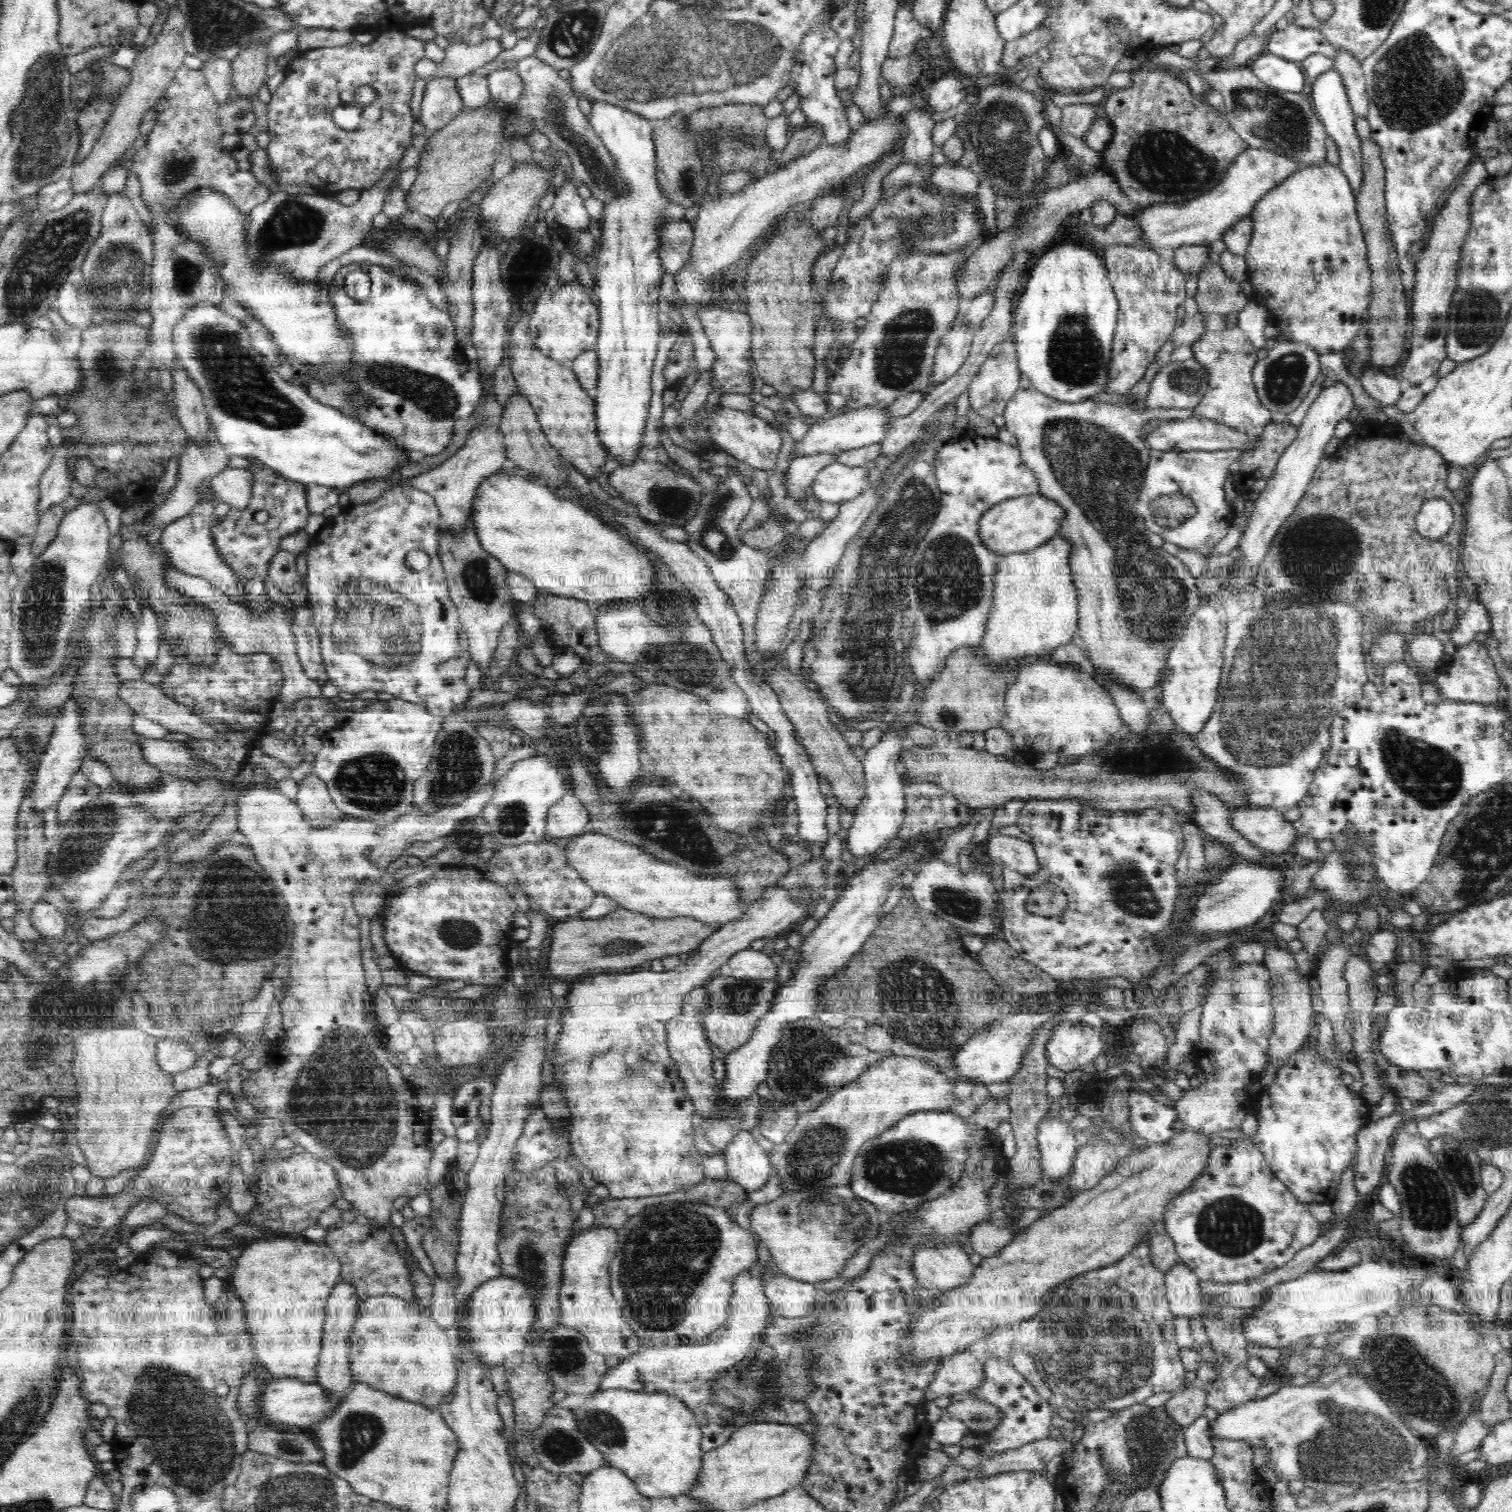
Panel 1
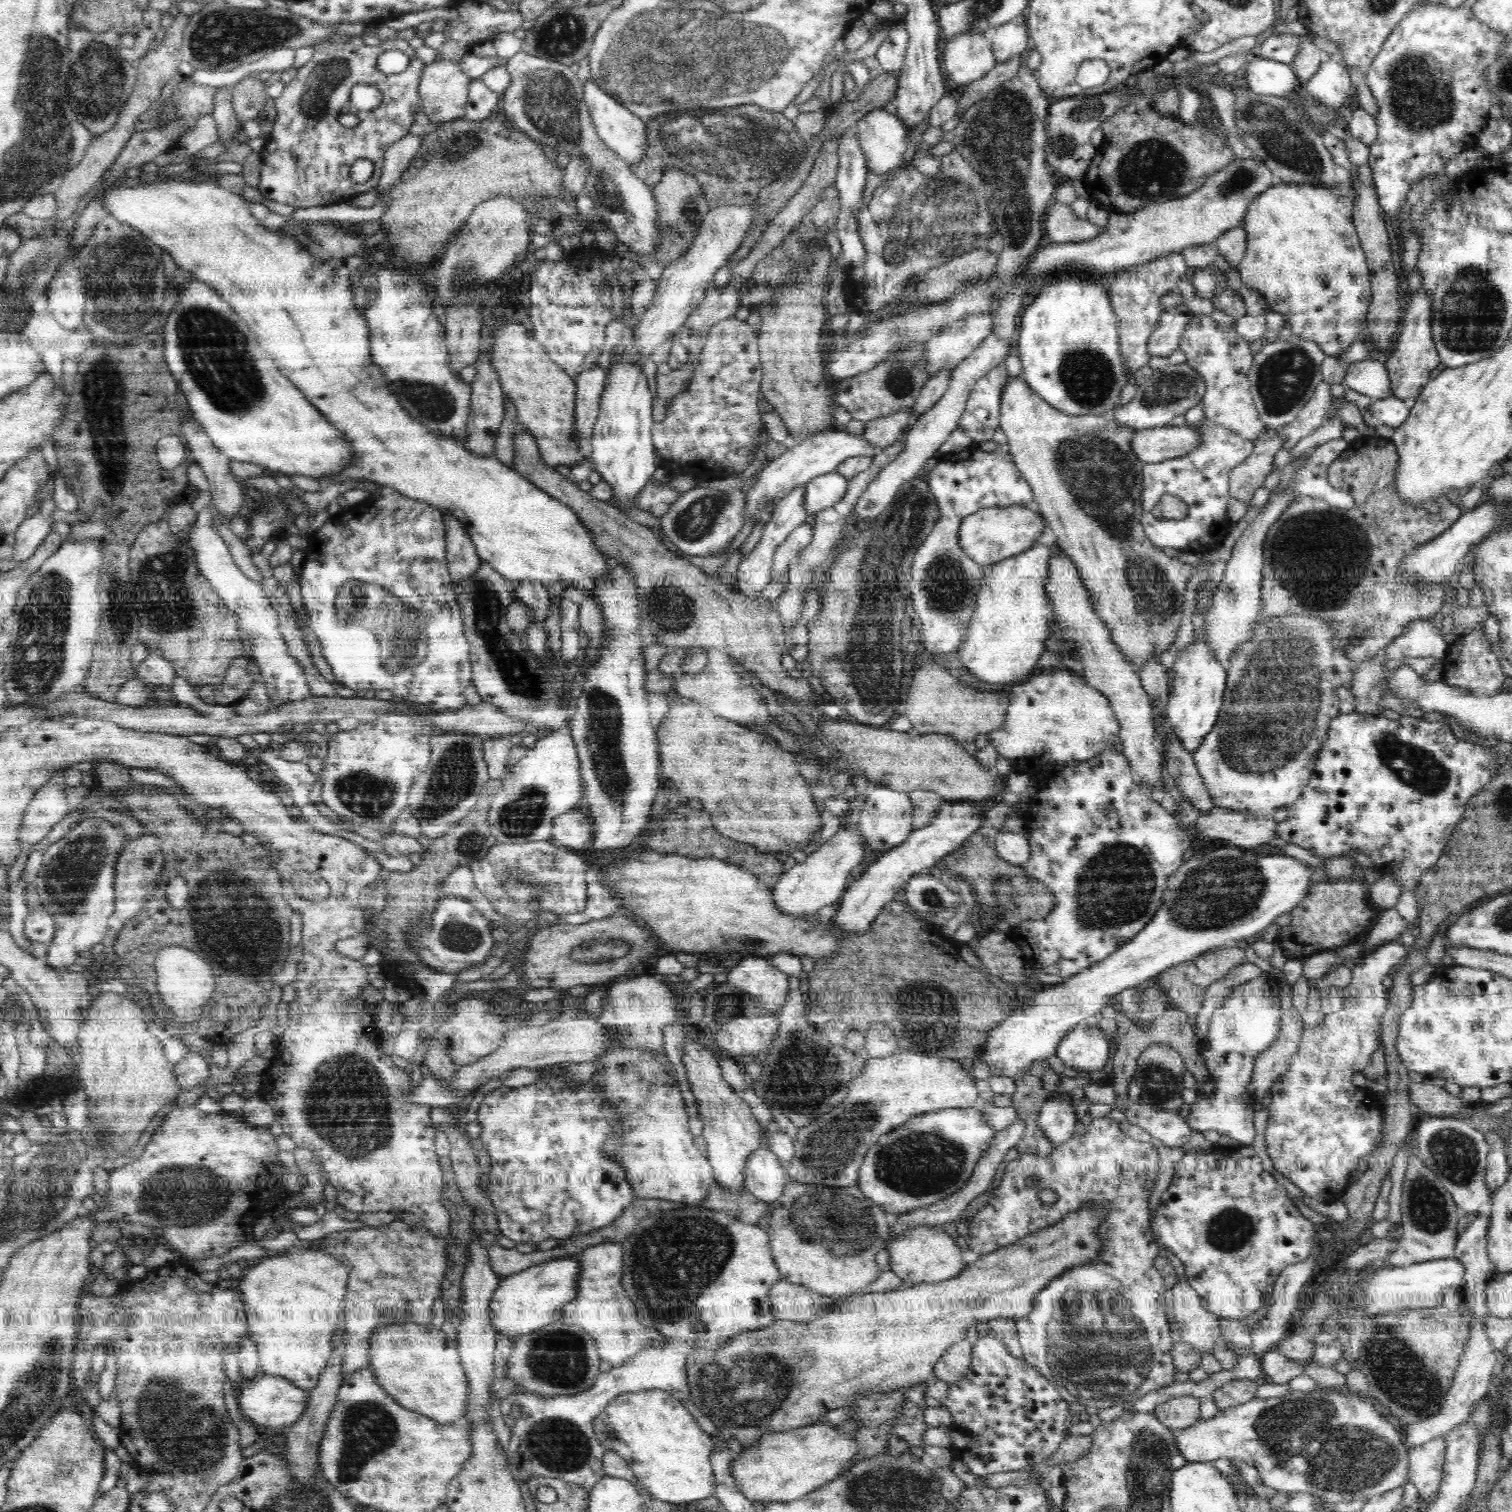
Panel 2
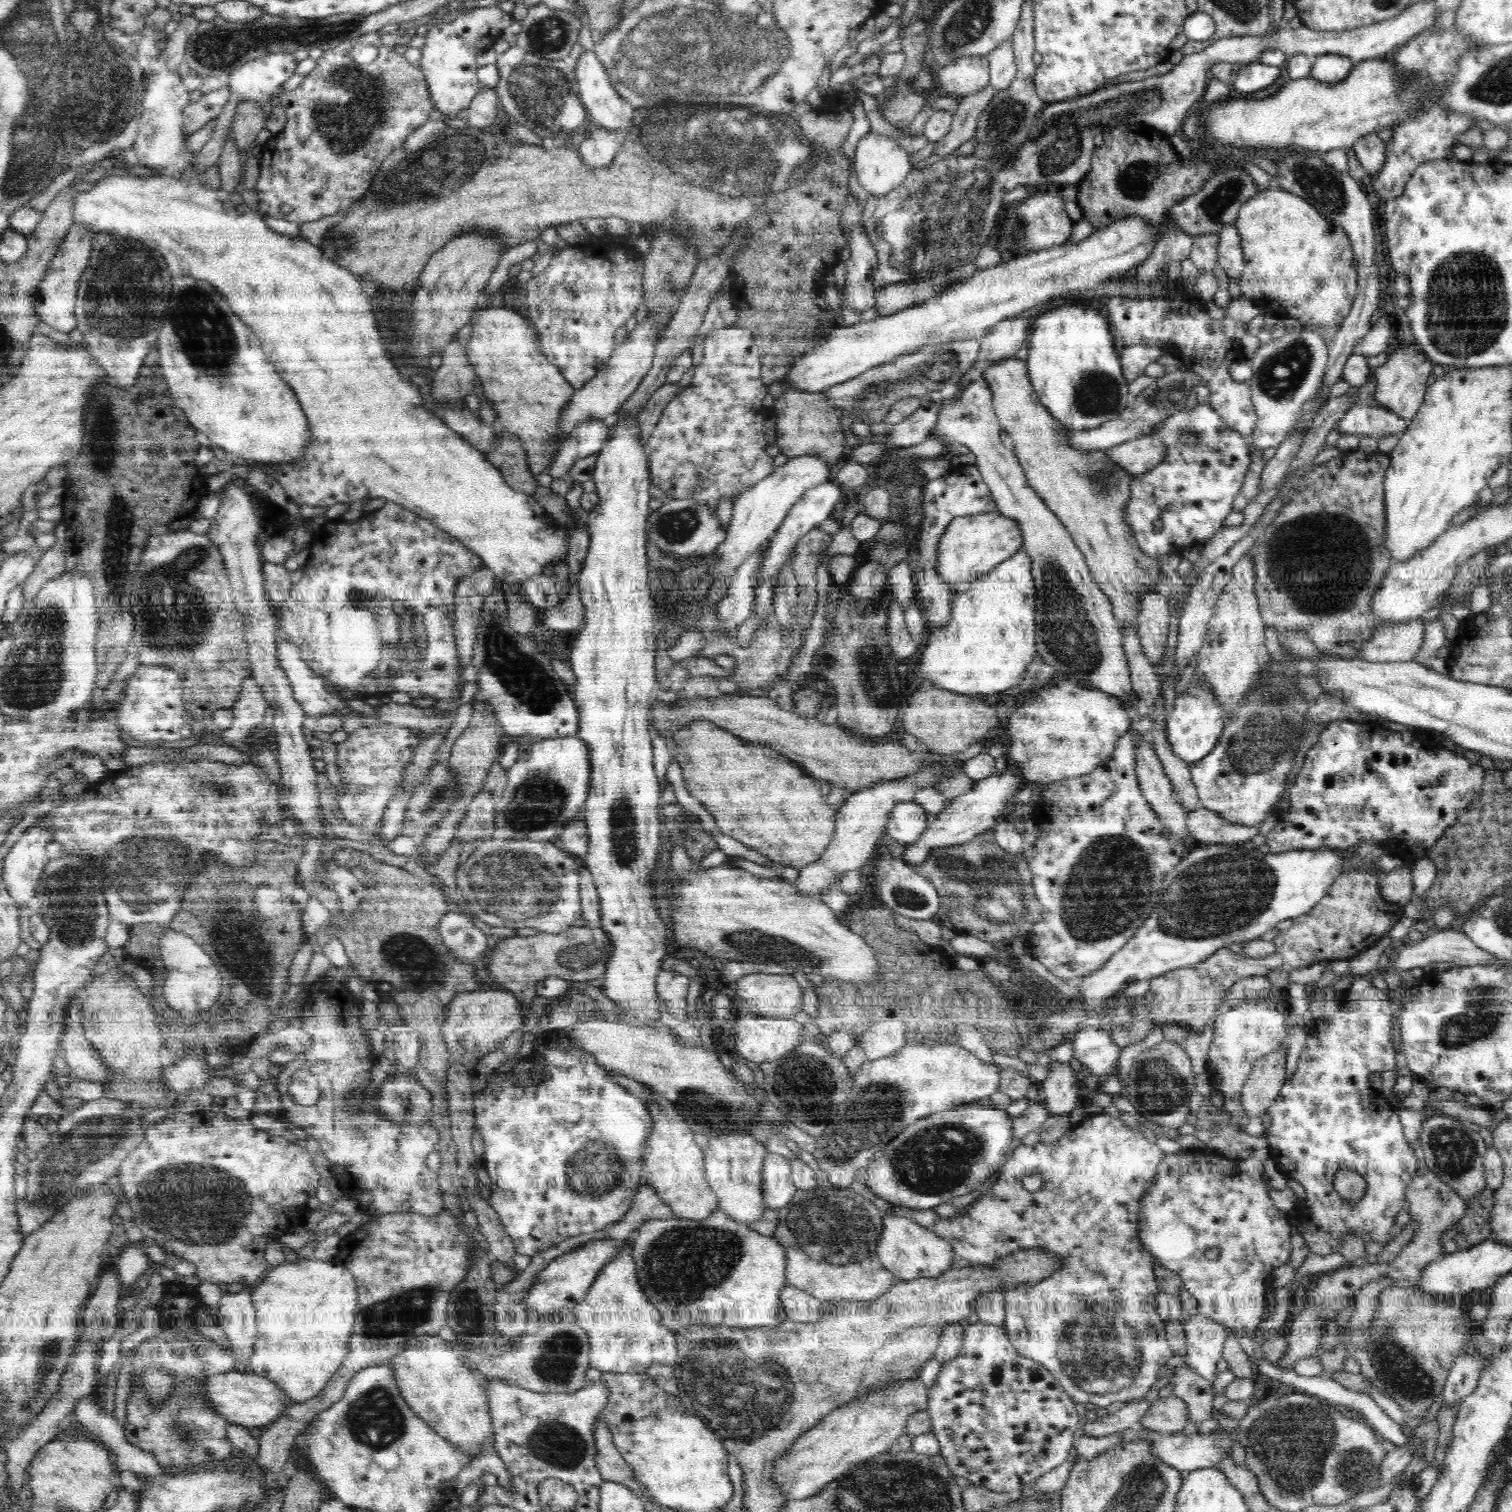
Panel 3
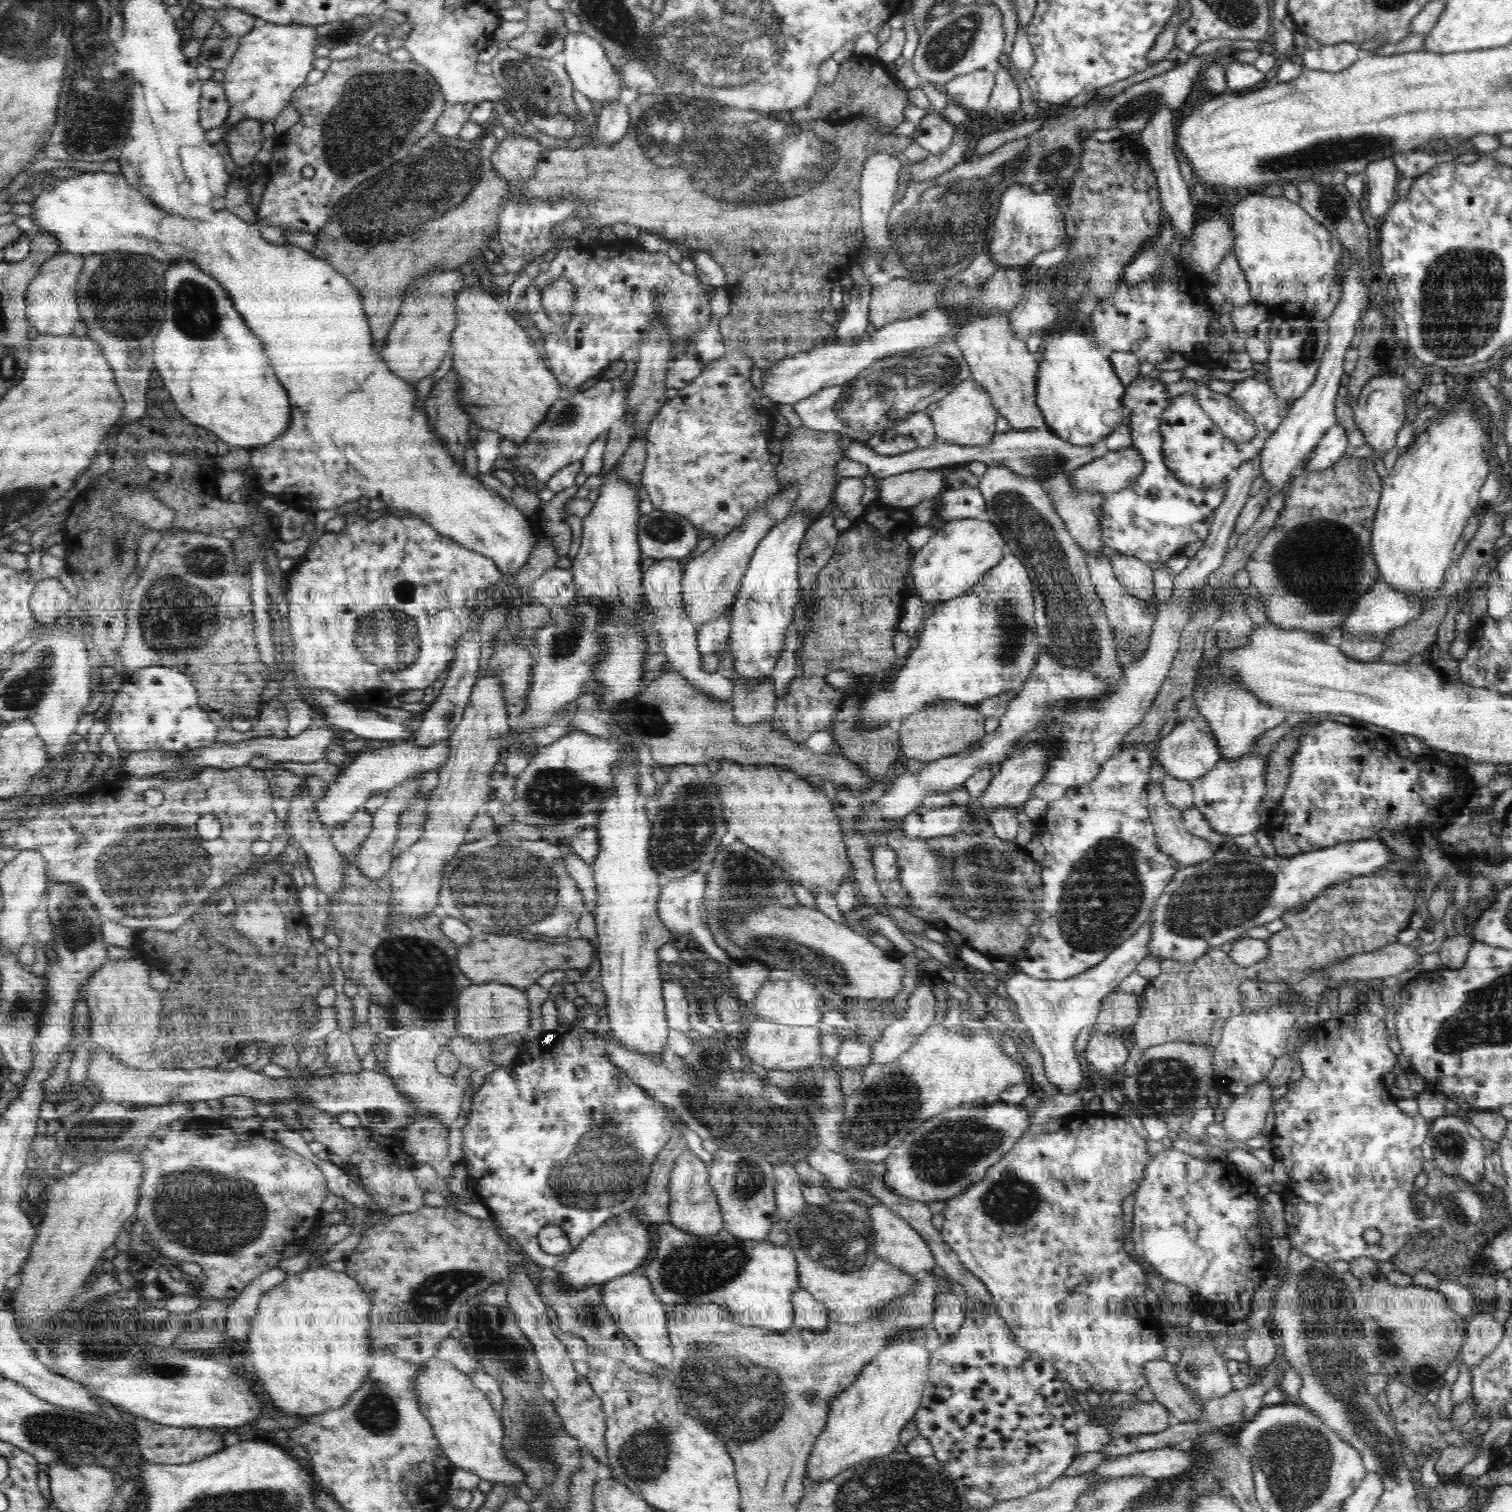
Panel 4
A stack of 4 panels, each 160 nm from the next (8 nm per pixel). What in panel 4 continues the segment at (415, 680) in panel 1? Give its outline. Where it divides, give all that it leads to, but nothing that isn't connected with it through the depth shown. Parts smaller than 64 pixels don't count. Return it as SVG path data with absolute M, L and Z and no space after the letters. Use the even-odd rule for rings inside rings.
M354 513L346 515L343 533L325 532L320 538L315 538L310 549L300 559L296 567L287 572L286 595L289 610L289 632L293 642L293 667L298 684L309 692L329 690L338 696L344 694L344 690L348 690L348 694L352 694L352 690L363 690L364 692L372 690L373 692L374 688L380 687L380 690L388 688L390 694L398 694L404 690L424 690L428 686L431 687L438 680L442 671L446 670L446 666L454 659L458 638L470 630L480 592L495 584L501 576L498 566L490 558L464 548L459 542L438 532L432 525L418 516L398 518L388 514L368 522L364 516Z

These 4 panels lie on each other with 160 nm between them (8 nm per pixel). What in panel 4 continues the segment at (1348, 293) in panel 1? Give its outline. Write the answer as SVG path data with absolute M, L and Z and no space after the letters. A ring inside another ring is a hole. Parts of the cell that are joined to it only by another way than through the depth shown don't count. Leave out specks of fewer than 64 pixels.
M1263 192L1238 201L1231 213L1233 252L1245 274L1252 302L1265 306L1272 319L1306 317L1328 319L1341 295L1342 277L1338 276L1343 244L1316 222L1298 203L1282 197L1270 197Z

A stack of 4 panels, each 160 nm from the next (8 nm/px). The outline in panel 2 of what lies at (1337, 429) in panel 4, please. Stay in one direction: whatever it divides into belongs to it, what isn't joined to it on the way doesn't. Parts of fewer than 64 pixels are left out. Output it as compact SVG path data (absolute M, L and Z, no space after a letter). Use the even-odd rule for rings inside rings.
M1395 396L1373 400L1370 408L1368 408L1370 422L1374 426L1385 424L1396 430L1402 423L1406 422L1414 403L1414 400L1408 398L1400 400Z

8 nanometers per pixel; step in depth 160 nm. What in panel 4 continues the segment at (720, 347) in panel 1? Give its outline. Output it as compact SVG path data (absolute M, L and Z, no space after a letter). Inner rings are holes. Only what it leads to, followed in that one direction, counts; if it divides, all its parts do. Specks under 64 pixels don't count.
M737 348L726 349L720 360L716 360L712 364L704 365L704 369L688 386L678 389L677 396L666 402L660 408L658 414L656 414L653 422L649 424L646 437L647 458L642 472L641 484L648 491L648 498L652 501L654 509L661 510L662 512L672 512L689 520L697 528L699 540L715 538L715 541L718 541L726 538L732 530L736 530L738 526L742 526L744 518L748 517L750 512L754 512L758 508L766 507L767 503L773 498L773 495L776 495L778 490L780 490L776 468L770 462L773 454L769 452L768 438L766 438L770 429L770 420L766 416L768 414L766 408L760 403L760 400L762 400L761 393L750 382L752 366L753 364L751 358L749 358L749 354L746 354L743 350L738 350Z

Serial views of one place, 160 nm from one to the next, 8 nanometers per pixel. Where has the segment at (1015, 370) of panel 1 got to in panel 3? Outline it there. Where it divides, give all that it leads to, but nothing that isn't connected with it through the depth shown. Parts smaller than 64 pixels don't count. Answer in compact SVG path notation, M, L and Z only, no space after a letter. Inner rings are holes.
M978 378L974 381L970 381L964 388L963 391L960 392L959 395L951 395L950 397L946 397L943 400L942 406L940 407L938 413L938 422L936 422L936 426L933 429L933 435L938 437L940 440L945 442L952 442L954 444L964 445L968 447L974 455L976 455L976 466L982 478L984 478L984 483L988 484L988 489L990 490L990 495L992 495L992 500L996 503L996 508L994 511L997 511L1002 516L1006 518L1011 518L1015 520L1015 523L1019 526L1023 544L1021 548L1024 553L1032 559L1032 576L1036 589L1036 612L1035 612L1035 645L1037 646L1037 654L1042 657L1042 660L1049 664L1050 666L1054 666L1054 668L1058 668L1057 672L1062 672L1064 676L1067 676L1068 680L1077 681L1080 680L1080 684L1084 684L1084 686L1088 686L1088 688L1098 689L1099 691L1108 693L1109 695L1114 696L1114 700L1120 702L1127 708L1126 711L1130 713L1130 717L1132 717L1132 722L1136 722L1143 714L1143 706L1139 705L1139 698L1137 698L1135 690L1132 688L1132 681L1130 678L1130 669L1128 668L1127 658L1124 654L1123 649L1123 633L1120 622L1116 620L1114 617L1114 613L1112 612L1112 603L1110 603L1110 599L1106 594L1103 593L1103 590L1100 588L1100 585L1096 583L1094 577L1092 577L1091 571L1085 562L1084 556L1076 543L1072 540L1072 535L1068 533L1066 527L1062 525L1062 521L1056 517L1056 514L1052 513L1048 506L1044 503L1044 500L1038 496L1038 494L1029 486L1026 475L1024 475L1022 466L1019 464L1018 458L1015 456L1013 451L1008 451L1004 448L1000 440L1001 434L1001 424L996 417L995 410L993 409L993 394L990 390L989 385L983 378ZM1138 740L1138 744L1136 744L1136 774L1142 794L1149 802L1152 810L1157 814L1160 822L1163 823L1163 829L1167 830L1170 836L1184 840L1189 850L1197 846L1196 840L1190 835L1190 831L1188 831L1188 827L1186 827L1187 814L1189 812L1182 808L1179 800L1173 797L1171 780L1165 773L1161 760L1156 756L1152 741Z

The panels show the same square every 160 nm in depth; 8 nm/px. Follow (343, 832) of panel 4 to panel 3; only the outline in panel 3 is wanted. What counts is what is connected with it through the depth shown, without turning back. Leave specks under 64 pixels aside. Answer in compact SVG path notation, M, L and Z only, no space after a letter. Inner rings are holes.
M382 723L358 728L343 743L337 744L336 764L341 772L345 791L339 797L336 794L336 802L346 822L360 831L375 832L379 828L384 809L396 792L404 776L404 767L411 760L422 736L411 728Z

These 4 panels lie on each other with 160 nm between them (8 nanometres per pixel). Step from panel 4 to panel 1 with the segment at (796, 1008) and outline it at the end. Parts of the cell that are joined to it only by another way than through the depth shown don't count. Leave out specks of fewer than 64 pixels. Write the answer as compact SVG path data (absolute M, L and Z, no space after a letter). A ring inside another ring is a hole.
M747 949L734 953L720 968L723 976L744 979L747 982L760 979L773 982L778 978L778 958Z

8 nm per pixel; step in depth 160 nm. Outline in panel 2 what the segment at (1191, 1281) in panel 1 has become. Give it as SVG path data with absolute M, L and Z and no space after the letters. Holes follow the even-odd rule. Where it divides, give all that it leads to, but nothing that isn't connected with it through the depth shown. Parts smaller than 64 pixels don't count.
M1178 1281L1169 1289L1168 1295L1173 1302L1173 1313L1181 1333L1181 1340L1192 1345L1200 1354L1213 1354L1214 1350L1219 1348L1216 1342L1220 1338L1223 1339L1219 1318L1203 1307L1200 1295L1187 1283Z

